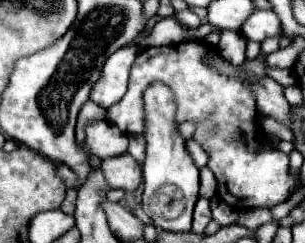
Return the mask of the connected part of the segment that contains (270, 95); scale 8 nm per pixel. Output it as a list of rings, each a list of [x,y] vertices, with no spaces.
[[[263,76],[259,80],[249,80],[249,84],[253,88],[253,96],[257,100],[259,114],[265,114],[265,116],[271,114],[273,118],[289,126],[289,120],[287,120],[289,102],[283,96],[283,86],[271,80],[269,76]]]

